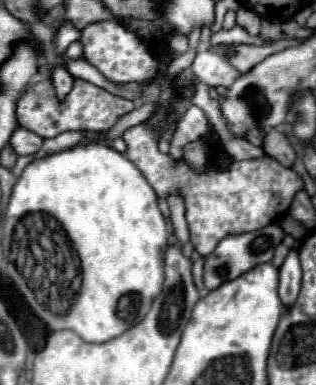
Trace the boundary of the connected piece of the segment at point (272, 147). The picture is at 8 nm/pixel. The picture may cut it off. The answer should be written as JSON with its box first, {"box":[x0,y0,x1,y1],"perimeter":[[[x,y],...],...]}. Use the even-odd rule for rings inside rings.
{"box":[264,130,296,168],"perimeter":[[[276,130],[268,132],[266,138],[264,138],[264,152],[272,158],[276,158],[282,166],[286,168],[292,168],[294,166],[294,160],[296,160],[296,152],[292,148],[292,144],[288,142],[288,138]]]}

